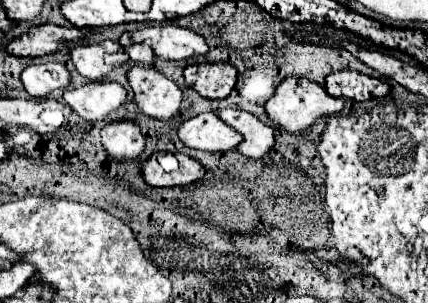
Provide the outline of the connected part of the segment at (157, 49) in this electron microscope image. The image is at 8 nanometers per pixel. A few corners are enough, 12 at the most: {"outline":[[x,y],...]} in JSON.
{"outline":[[174,23],[144,25],[120,35],[120,45],[150,41],[160,59],[208,53],[202,35]]}

